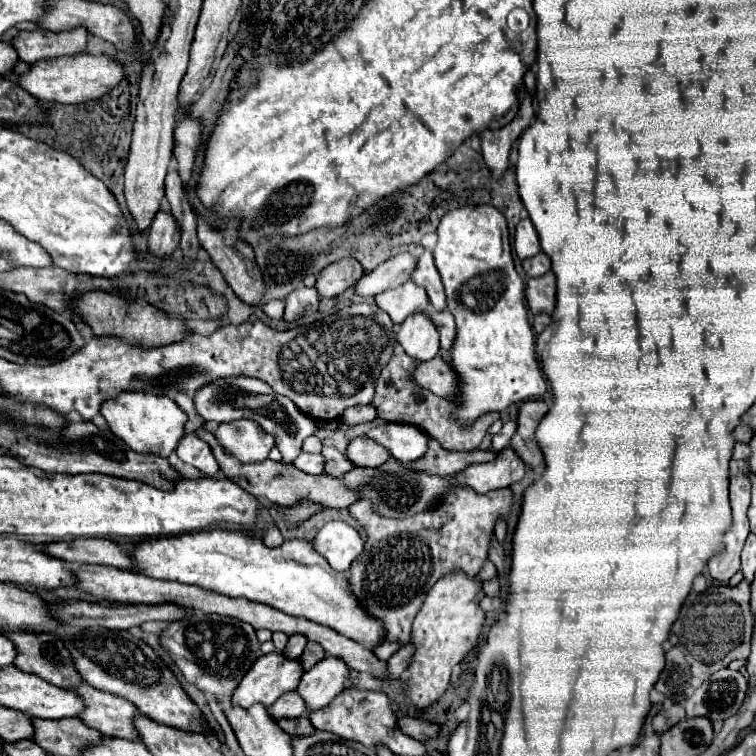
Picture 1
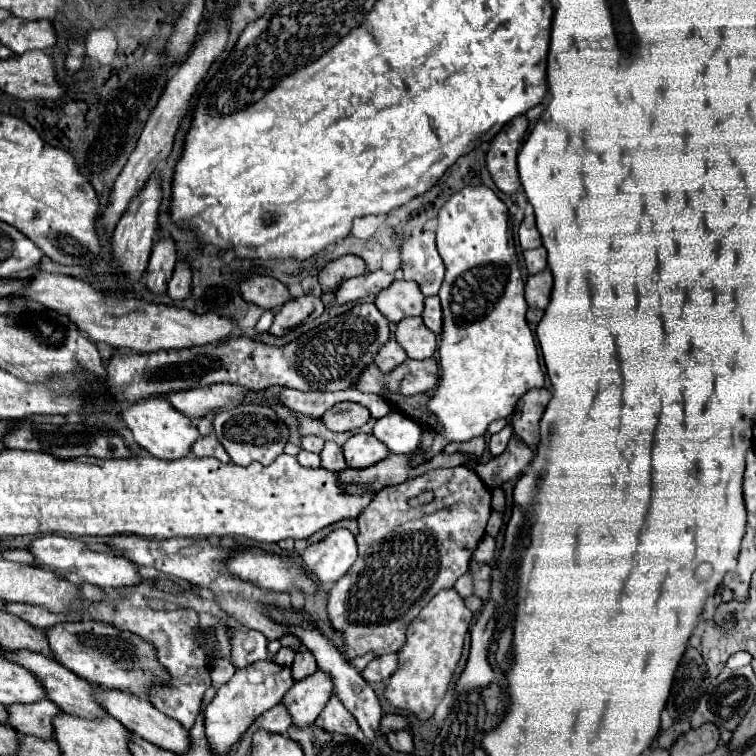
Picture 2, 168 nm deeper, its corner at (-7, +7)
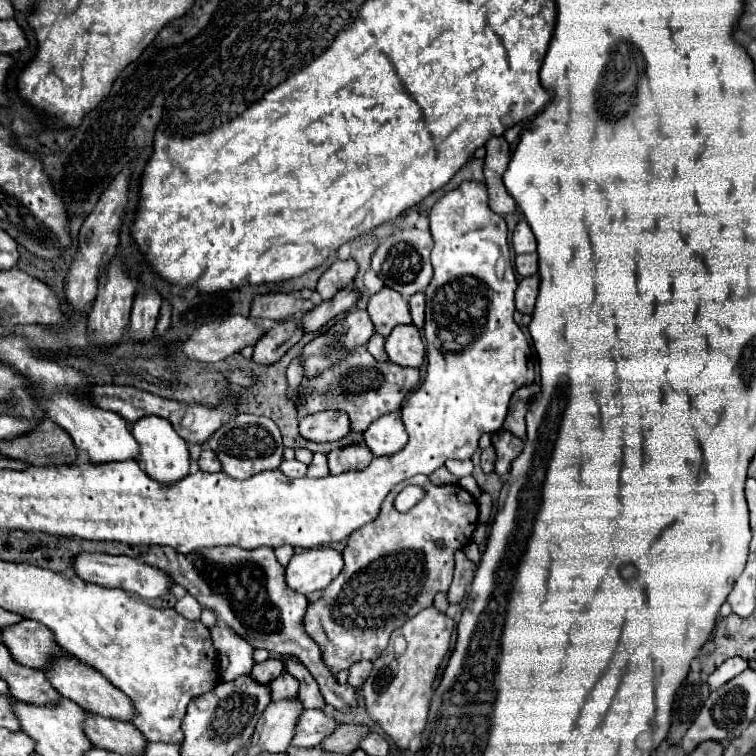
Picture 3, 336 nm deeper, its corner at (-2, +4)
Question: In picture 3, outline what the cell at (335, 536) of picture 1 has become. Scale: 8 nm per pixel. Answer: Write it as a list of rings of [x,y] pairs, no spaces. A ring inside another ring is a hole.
[[[330,547],[296,553],[286,567],[286,585],[300,595],[322,591],[342,571],[342,555]]]

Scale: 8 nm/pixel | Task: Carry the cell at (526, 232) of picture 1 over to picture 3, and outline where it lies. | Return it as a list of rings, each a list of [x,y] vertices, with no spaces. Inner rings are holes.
[[[524,219],[518,221],[514,233],[512,233],[512,247],[518,253],[532,253],[536,251],[536,239],[534,239],[534,233],[532,229],[528,227],[528,223]]]

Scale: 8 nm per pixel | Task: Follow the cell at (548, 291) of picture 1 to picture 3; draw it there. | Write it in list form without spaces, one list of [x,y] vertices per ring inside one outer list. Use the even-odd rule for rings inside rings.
[[[530,275],[530,277],[524,277],[520,283],[518,283],[518,289],[516,289],[516,309],[520,313],[526,313],[526,315],[532,315],[534,311],[534,303],[536,303],[536,297],[538,297],[538,285],[540,285],[540,277],[538,275]]]

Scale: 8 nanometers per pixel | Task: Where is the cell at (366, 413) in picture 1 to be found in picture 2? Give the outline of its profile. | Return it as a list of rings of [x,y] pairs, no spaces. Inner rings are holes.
[[[339,402],[323,414],[323,424],[333,432],[347,432],[361,428],[371,418],[369,410],[357,402]]]

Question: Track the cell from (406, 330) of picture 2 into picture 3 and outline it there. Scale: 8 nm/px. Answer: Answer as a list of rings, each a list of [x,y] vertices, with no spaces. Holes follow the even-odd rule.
[[[398,325],[386,339],[386,355],[400,367],[420,367],[424,363],[424,345],[414,325]]]

